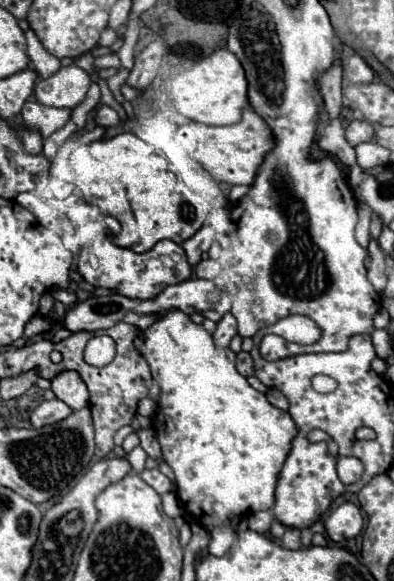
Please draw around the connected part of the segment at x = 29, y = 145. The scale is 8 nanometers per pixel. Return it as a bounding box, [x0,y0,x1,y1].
[18,127,42,155]

